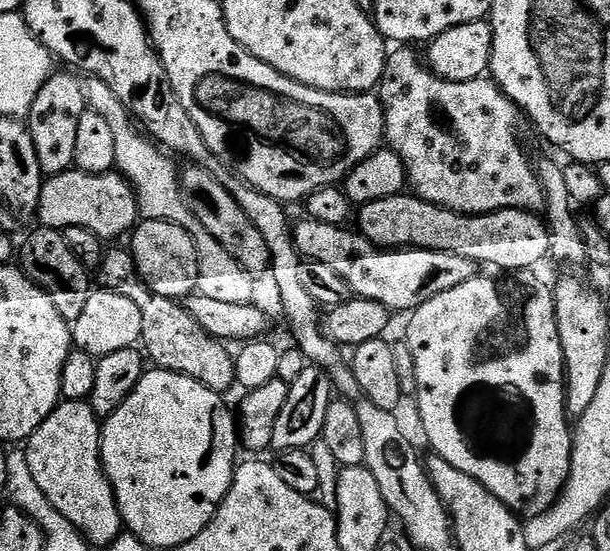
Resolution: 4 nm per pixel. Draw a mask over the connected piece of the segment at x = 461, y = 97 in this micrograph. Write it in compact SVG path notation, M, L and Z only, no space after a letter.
M398 47L395 49L398 50L395 53L393 50L386 58L384 75L380 82L382 106L386 108L386 135L384 141L393 153L400 155L400 159L404 159L409 188L417 196L432 202L433 205L439 205L457 213L495 213L501 209L526 209L529 213L538 213L545 210L546 196L542 190L541 183L538 182L535 166L532 164L532 161L530 165L525 151L522 150L521 143L518 142L518 117L520 118L520 110L514 102L506 98L505 91L499 85L494 84L493 80L487 79L485 76L478 77L474 81L449 81L443 77L438 77L431 71L429 64L423 58L421 61L410 50L413 48Z

